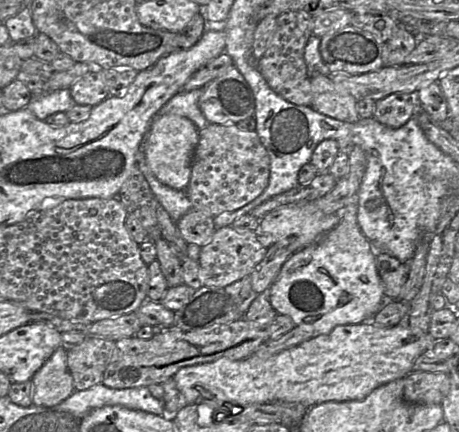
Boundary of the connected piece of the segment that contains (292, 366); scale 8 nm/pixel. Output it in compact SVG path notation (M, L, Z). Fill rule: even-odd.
M406 314L404 322L401 321L393 327L380 327L372 321L356 325L339 325L328 334L312 337L268 358L255 355L241 360L220 358L213 362L182 367L172 378L187 404L201 403L203 400L220 400L247 406L285 400L312 407L328 401L362 400L375 388L410 374L415 360L435 341L437 340L433 340L429 334L415 336L408 326L408 314Z

